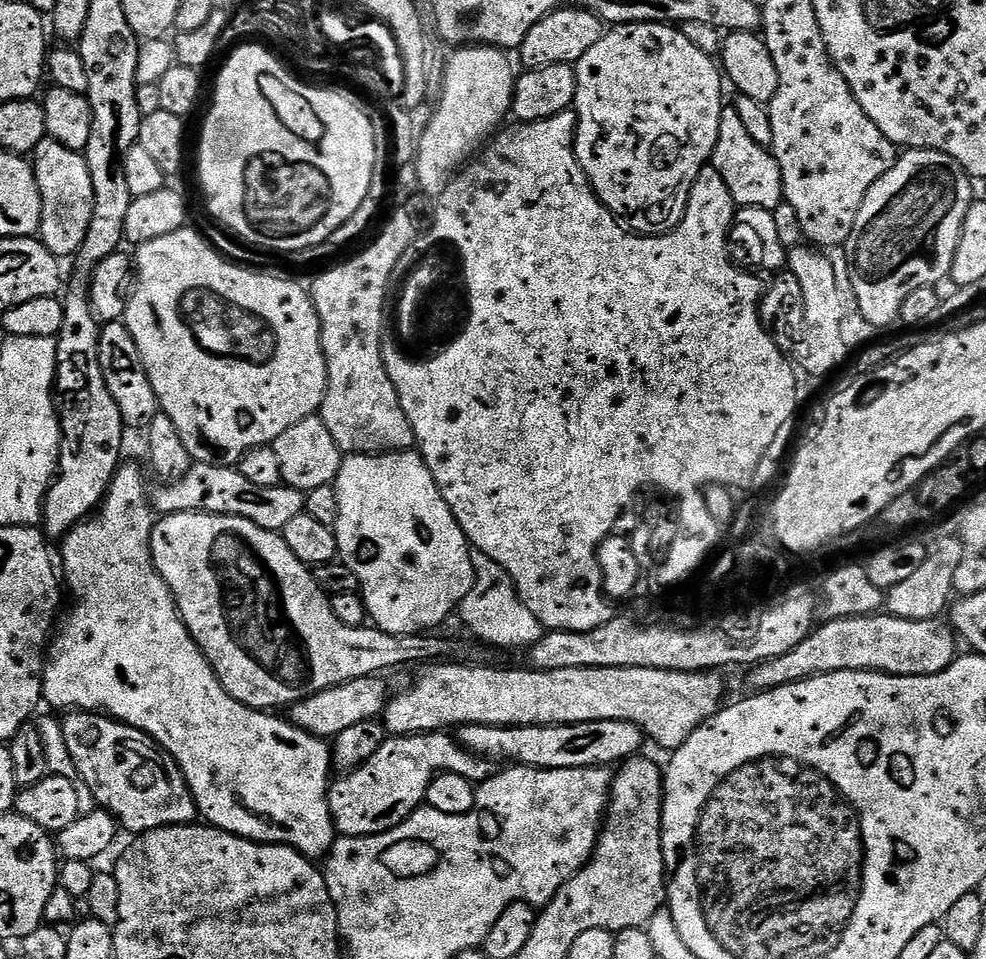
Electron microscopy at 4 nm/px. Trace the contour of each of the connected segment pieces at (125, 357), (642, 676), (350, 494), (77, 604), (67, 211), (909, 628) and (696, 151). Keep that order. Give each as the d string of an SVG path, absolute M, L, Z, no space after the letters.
M108 322L103 325L100 333L100 365L102 378L106 378L106 390L110 390L110 398L114 398L125 425L129 429L147 429L158 411L154 386L150 386L148 371L138 354L138 346L130 330L122 322Z
M432 662L405 692L389 699L382 723L389 733L406 736L418 732L451 729L451 724L499 724L523 726L526 724L577 724L599 720L621 720L644 729L645 737L667 750L680 748L698 726L705 724L719 712L724 700L724 680L719 671L679 672L658 668L567 668L566 670L527 670L515 672L512 668L467 668L464 664Z
M419 451L407 452L381 452L379 454L348 454L340 461L340 469L334 481L334 487L338 500L338 514L334 525L336 533L336 551L339 559L344 561L360 583L359 591L364 598L364 605L368 608L371 623L383 632L390 634L424 634L429 630L439 629L444 619L453 615L459 609L466 594L472 589L472 583L476 575L472 569L473 549L470 547L466 534L460 523L454 518L450 506L446 506L446 498L438 490L426 462L420 457Z
M124 462L116 469L114 478L108 487L108 493L104 495L104 502L98 511L89 516L88 519L75 524L62 537L61 544L64 545L60 548L60 556L58 552L58 560L62 565L62 576L66 581L67 591L68 588L72 591L72 596L76 601L73 602L72 609L69 610L68 617L65 618L64 625L60 628L60 633L58 633L58 628L46 652L43 703L49 704L52 708L64 708L63 710L107 714L112 719L119 720L121 724L129 724L145 732L159 747L169 752L176 759L176 765L180 768L180 772L192 792L192 797L196 799L199 815L211 827L220 828L223 832L229 832L235 836L257 842L263 841L265 838L275 838L277 841L287 844L289 848L296 848L303 856L309 858L327 857L328 851L338 839L336 824L332 820L328 805L328 789L330 787L328 771L333 771L334 768L329 745L321 737L312 736L305 728L293 724L283 715L273 714L271 711L259 708L247 708L245 704L235 700L225 690L222 682L216 677L216 671L205 658L204 651L193 642L188 627L180 621L180 613L176 610L176 600L172 597L172 591L166 586L166 582L154 566L152 561L153 523L154 508L150 503L149 489L144 489L144 476L134 465Z
M51 138L38 142L36 151L31 153L30 163L42 194L38 239L57 258L75 257L82 242L86 242L86 230L90 230L90 218L94 214L94 186L90 182L88 164L81 153Z
M873 614L870 616L851 616L841 620L829 620L821 623L794 650L772 660L762 660L747 669L748 684L753 693L763 694L781 688L783 684L797 684L807 680L809 676L821 676L827 672L888 672L892 676L929 676L945 672L958 655L956 649L957 637L953 629L943 619L935 620L907 620L887 614Z
M653 22L650 24L618 24L609 27L600 40L594 42L594 46L590 46L590 50L586 50L586 54L582 54L582 58L576 61L574 67L576 69L576 102L574 105L576 160L582 166L588 181L592 183L596 196L612 211L613 216L627 222L633 229L639 230L641 233L659 233L665 226L671 225L673 221L684 215L684 207L688 204L692 183L711 161L712 152L716 149L720 116L726 107L726 101L724 101L726 84L722 79L722 72L717 61L711 56L702 54L702 50L698 50L698 46L694 46L694 42L690 42L690 38L686 38L686 34L679 27L668 22Z

